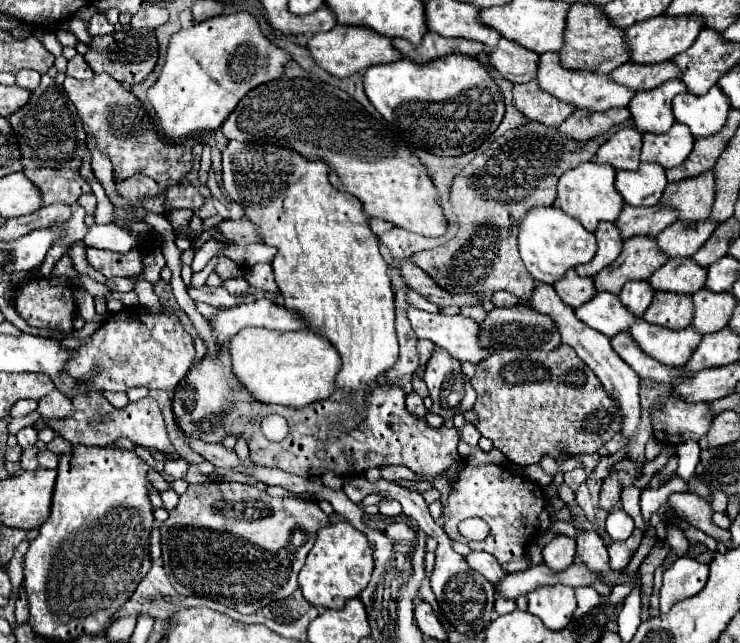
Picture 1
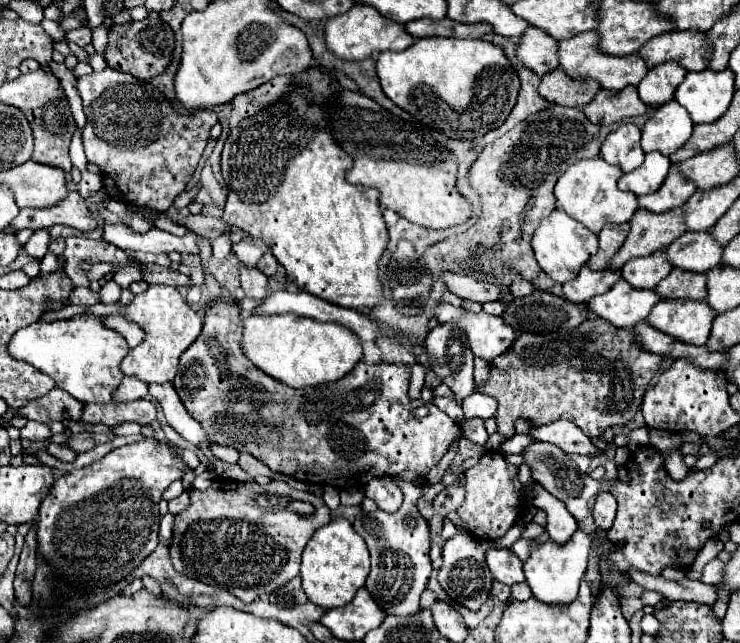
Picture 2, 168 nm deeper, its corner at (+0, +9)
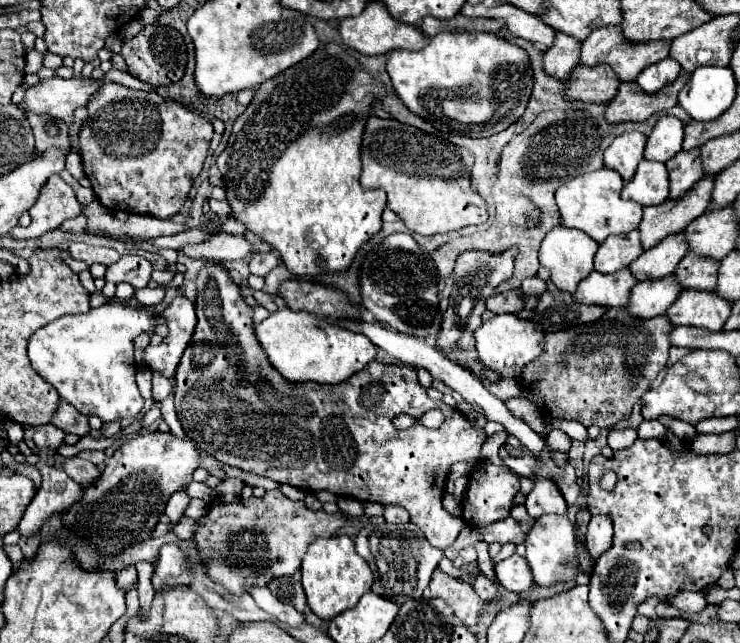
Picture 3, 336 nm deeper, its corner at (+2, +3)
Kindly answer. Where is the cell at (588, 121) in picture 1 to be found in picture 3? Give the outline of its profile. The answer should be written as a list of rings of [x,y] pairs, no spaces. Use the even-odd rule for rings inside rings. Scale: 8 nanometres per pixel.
[[[685,76],[677,78],[673,84],[665,86],[661,92],[649,96],[635,82],[621,84],[617,96],[607,104],[605,120],[615,122],[643,122],[655,112],[671,110],[677,104],[677,94],[685,84]]]

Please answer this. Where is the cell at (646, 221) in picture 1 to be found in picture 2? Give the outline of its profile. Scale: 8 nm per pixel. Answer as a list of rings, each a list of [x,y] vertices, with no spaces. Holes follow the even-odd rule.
[[[671,164],[671,170],[663,182],[663,186],[649,194],[639,196],[639,208],[651,212],[665,212],[681,206],[695,192],[695,184],[689,178],[683,178],[679,172],[679,164]]]

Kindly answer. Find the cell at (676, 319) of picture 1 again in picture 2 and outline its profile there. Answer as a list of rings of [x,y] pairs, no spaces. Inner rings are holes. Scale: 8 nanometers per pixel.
[[[673,268],[671,274],[661,280],[661,284],[655,288],[655,292],[665,300],[677,300],[677,298],[691,298],[691,300],[705,300],[707,298],[707,276]]]

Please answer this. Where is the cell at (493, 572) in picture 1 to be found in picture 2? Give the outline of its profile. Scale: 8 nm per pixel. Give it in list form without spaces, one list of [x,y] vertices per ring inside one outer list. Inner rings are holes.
[[[489,550],[487,552],[487,566],[493,572],[495,580],[503,584],[517,584],[525,582],[523,562],[511,550]]]

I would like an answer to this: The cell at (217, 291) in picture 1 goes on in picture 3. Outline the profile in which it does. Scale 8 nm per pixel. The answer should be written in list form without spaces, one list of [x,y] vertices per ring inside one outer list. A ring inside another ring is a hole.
[[[121,256],[119,262],[107,266],[105,280],[113,282],[113,284],[127,282],[135,290],[141,290],[141,288],[149,286],[151,272],[153,272],[153,266],[145,258],[141,258],[141,256]]]

